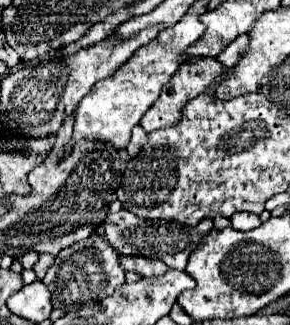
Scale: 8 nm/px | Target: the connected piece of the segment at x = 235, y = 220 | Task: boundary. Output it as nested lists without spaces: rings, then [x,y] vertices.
[[[235,213],[229,221],[231,221],[231,227],[239,229],[239,231],[249,231],[249,229],[261,225],[259,215],[251,215],[251,213]]]

